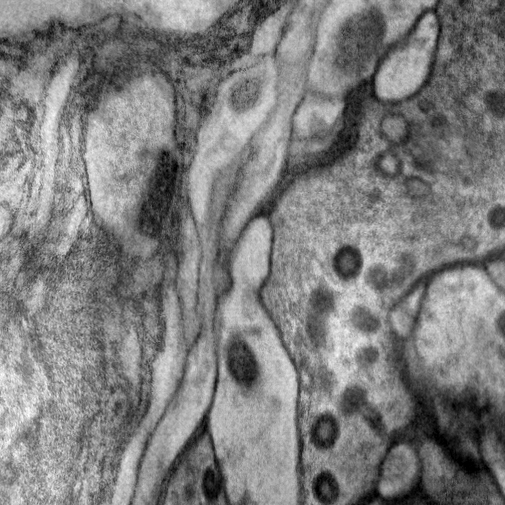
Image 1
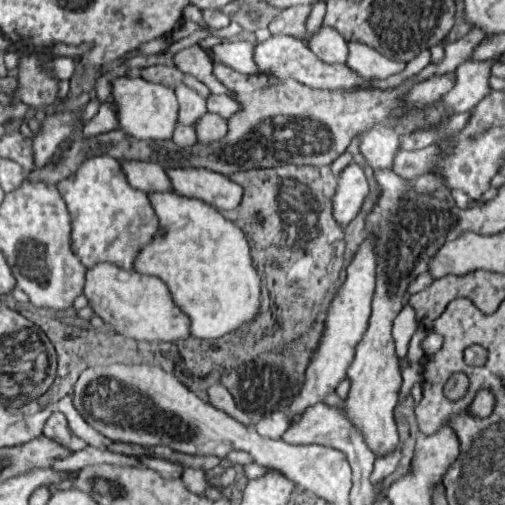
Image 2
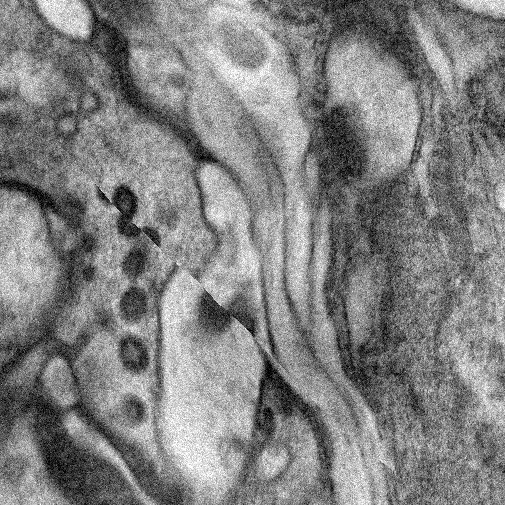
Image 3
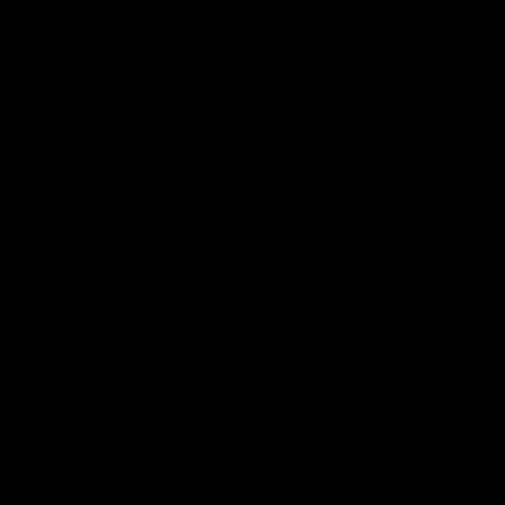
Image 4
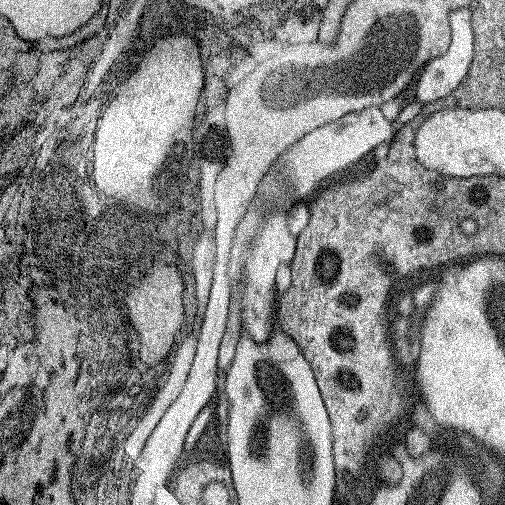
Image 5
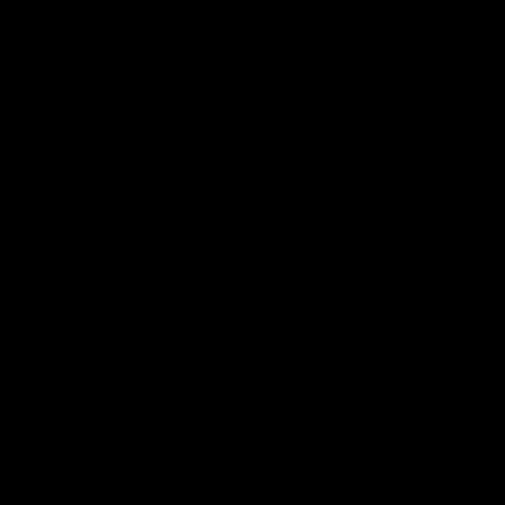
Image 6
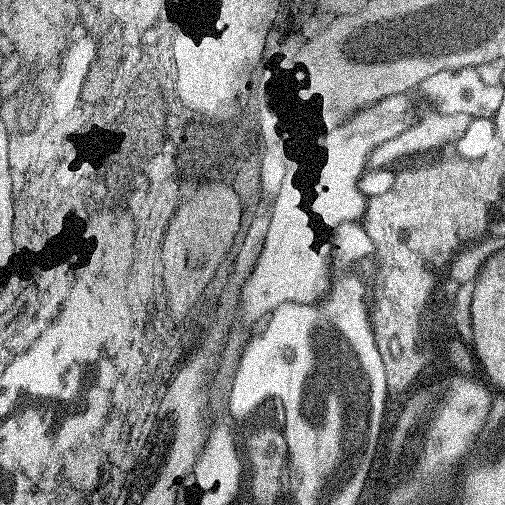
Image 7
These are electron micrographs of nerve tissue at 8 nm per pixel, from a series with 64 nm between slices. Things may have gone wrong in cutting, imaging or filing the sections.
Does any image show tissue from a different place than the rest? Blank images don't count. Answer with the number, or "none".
2

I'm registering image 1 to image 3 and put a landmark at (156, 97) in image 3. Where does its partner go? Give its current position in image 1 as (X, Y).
(313, 153)

